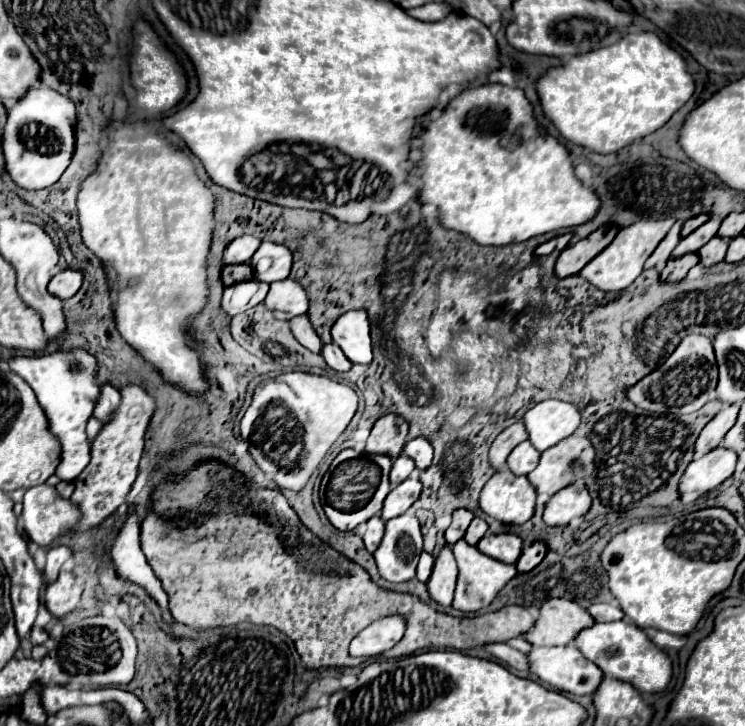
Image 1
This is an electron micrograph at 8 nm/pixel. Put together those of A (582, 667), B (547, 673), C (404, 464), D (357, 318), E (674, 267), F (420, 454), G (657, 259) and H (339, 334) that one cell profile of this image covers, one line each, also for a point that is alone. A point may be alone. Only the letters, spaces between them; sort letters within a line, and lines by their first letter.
A B
C
D H
E
F
G

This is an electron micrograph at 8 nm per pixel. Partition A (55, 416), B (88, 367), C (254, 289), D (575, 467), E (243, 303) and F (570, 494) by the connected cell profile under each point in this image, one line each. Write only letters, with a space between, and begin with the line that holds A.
A B
C E
D
F

